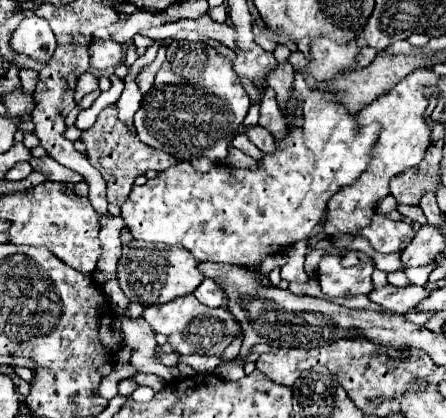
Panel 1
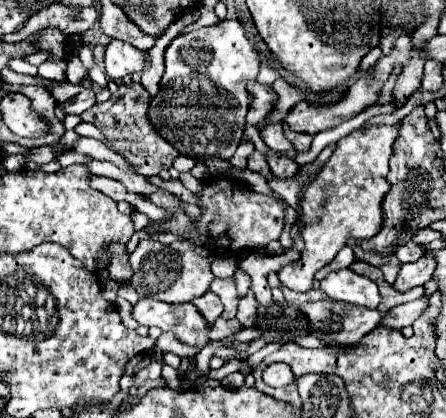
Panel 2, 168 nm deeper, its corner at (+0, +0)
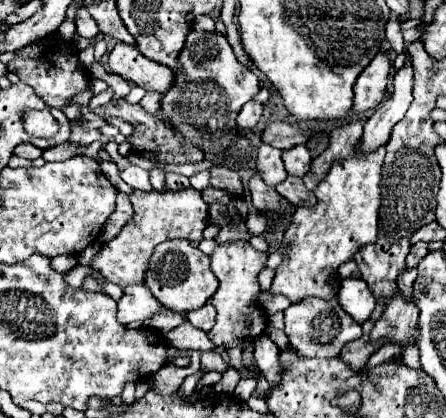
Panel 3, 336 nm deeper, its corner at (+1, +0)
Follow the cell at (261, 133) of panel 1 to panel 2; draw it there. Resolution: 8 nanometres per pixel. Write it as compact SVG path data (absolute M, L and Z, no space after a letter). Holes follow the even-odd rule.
M267 156L267 160L269 160L269 166L271 166L271 172L273 172L273 176L275 178L293 178L295 174L297 174L297 170L299 170L299 166L293 162L293 160L289 160L289 158L279 158L279 156Z

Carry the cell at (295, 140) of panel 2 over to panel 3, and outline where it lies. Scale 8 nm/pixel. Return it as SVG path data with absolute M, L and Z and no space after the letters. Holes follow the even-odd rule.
M298 144L294 148L288 148L282 152L282 160L284 160L284 166L286 166L286 172L288 174L294 174L294 176L304 176L310 168L310 150L306 144Z

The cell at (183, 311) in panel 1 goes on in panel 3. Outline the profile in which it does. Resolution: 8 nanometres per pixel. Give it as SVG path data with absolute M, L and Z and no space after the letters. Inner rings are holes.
M132 284L130 288L124 288L124 296L118 302L118 320L122 324L130 324L134 320L148 322L160 310L162 304L150 296L150 290L144 284Z

